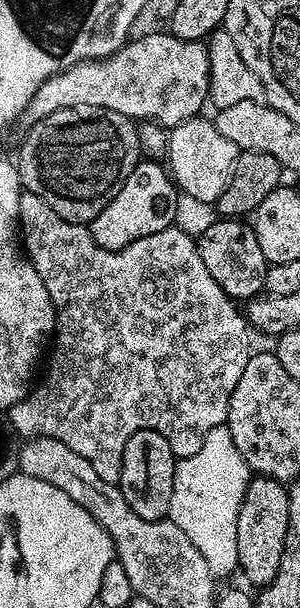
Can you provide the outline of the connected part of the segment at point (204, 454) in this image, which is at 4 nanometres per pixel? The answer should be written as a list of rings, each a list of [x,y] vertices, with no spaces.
[[[228,424],[207,431],[203,447],[199,447],[195,455],[180,458],[175,467],[175,487],[171,491],[168,520],[173,521],[191,543],[195,543],[214,578],[229,577],[238,572],[239,543],[235,543],[235,527],[239,523],[239,507],[250,480],[251,470],[243,455],[239,455],[239,447],[235,447]]]

